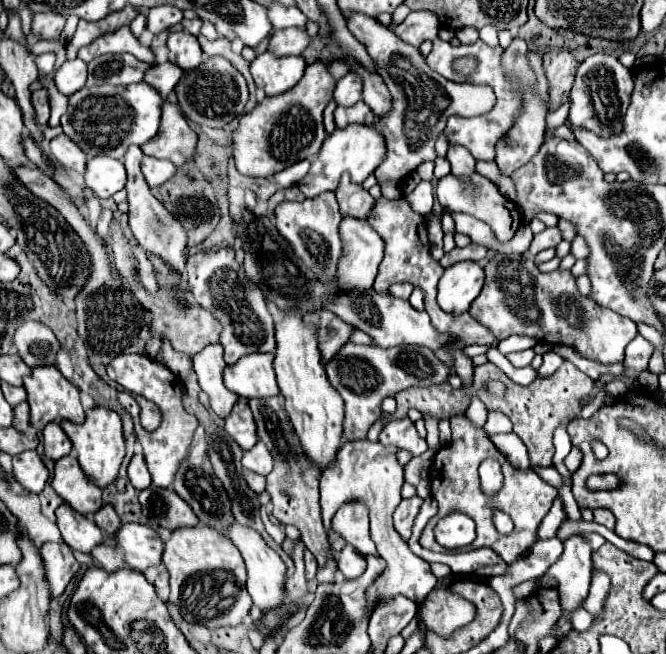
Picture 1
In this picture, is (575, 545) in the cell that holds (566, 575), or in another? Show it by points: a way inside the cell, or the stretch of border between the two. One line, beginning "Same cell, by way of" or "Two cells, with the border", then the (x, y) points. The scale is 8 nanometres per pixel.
Same cell, by way of (570, 559)

